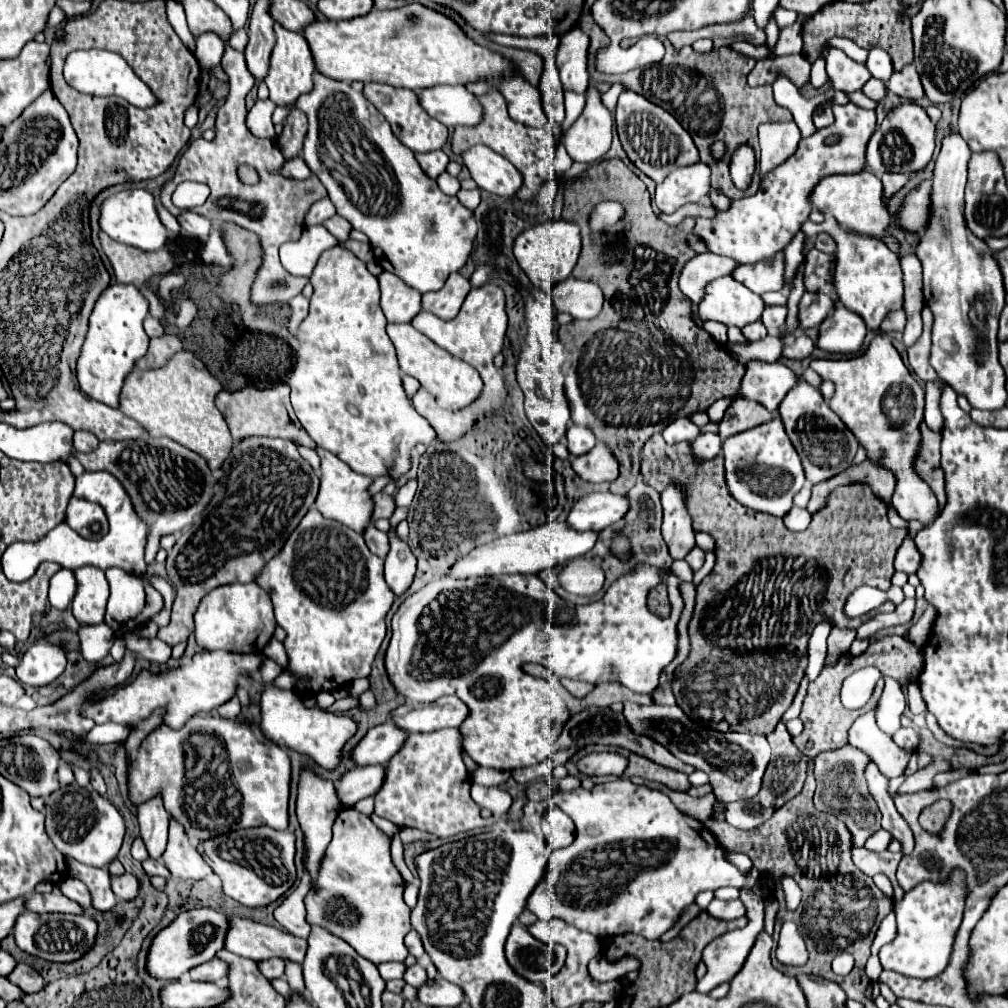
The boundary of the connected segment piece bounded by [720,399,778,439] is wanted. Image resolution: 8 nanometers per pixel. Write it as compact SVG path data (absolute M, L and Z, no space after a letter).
M736 399L726 409L724 419L720 421L720 437L726 439L730 435L736 435L740 431L752 429L756 425L762 425L770 419L774 419L778 413L770 413L764 405L758 405L756 401Z

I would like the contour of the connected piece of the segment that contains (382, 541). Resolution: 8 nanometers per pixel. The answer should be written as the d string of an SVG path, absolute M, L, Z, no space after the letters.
M370 525L370 529L364 531L364 541L368 545L368 549L378 555L378 557L386 557L388 553L388 535L378 531L374 525Z

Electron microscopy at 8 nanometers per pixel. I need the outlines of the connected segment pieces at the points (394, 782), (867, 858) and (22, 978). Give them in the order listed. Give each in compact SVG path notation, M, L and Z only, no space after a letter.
M442 729L432 733L412 733L406 745L386 765L386 783L374 795L378 817L392 821L398 827L414 827L436 837L450 837L476 827L486 827L488 821L480 815L480 807L470 797L470 773L462 761L462 733L460 729Z
M864 847L852 849L854 865L862 873L866 873L870 877L873 877L876 873L884 873L890 879L894 889L895 902L900 901L904 895L904 891L899 886L896 878L898 863L900 863L902 857L904 857L902 853L890 853L890 851L874 853L874 851L868 851Z
M20 963L10 975L8 975L8 979L14 983L14 985L18 985L24 993L38 993L38 991L42 991L44 989L44 979L42 979L42 975L36 971L36 969L32 969L30 965L24 965L24 963Z

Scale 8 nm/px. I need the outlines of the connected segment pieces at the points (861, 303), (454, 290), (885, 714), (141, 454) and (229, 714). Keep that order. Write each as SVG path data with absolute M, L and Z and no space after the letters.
M826 217L826 221L820 225L808 219L800 231L806 235L818 235L820 231L824 231L834 237L834 241L838 243L838 261L834 273L836 293L846 309L858 313L864 319L868 330L878 330L880 323L886 319L890 311L898 311L904 307L904 283L902 283L900 259L880 239L846 233L844 229L838 227L834 217Z
M452 273L440 291L424 295L424 309L440 319L454 319L460 311L466 295L470 293L470 281L460 273Z
M886 679L884 685L884 693L878 705L878 713L876 713L876 721L878 727L888 733L894 735L902 725L900 725L900 717L904 713L906 707L906 695L902 693L902 685L896 679Z
M142 437L142 439L112 441L112 443L102 441L98 449L90 453L78 453L76 457L80 459L86 471L94 469L110 471L128 491L138 517L150 525L150 535L144 549L146 565L154 563L156 551L160 549L158 547L160 537L178 533L184 527L188 527L194 515L200 513L214 495L216 477L212 475L206 459L172 439Z
M232 697L228 703L220 705L220 707L218 707L218 715L224 717L224 719L238 719L238 715L240 715L238 697Z

